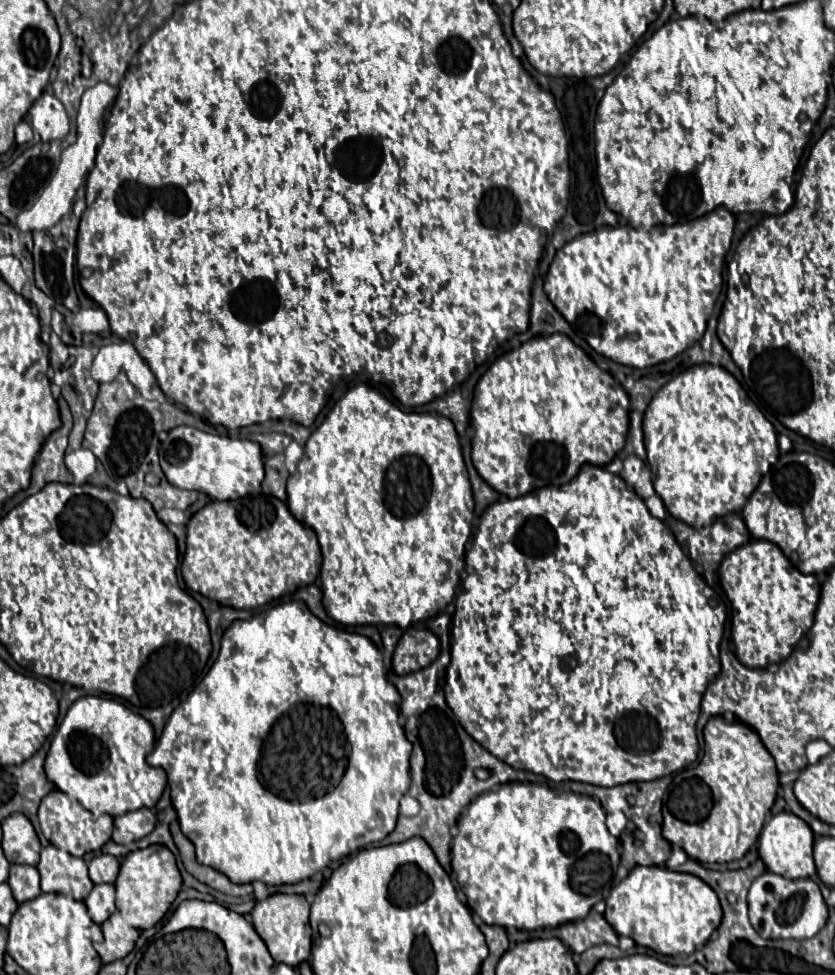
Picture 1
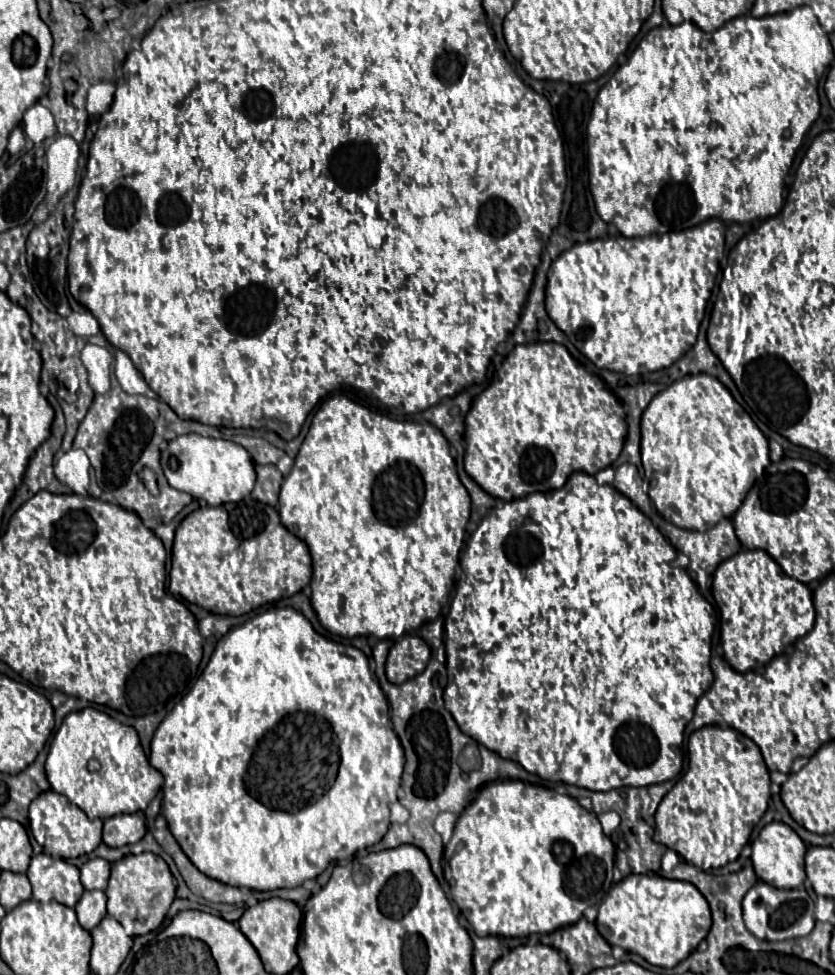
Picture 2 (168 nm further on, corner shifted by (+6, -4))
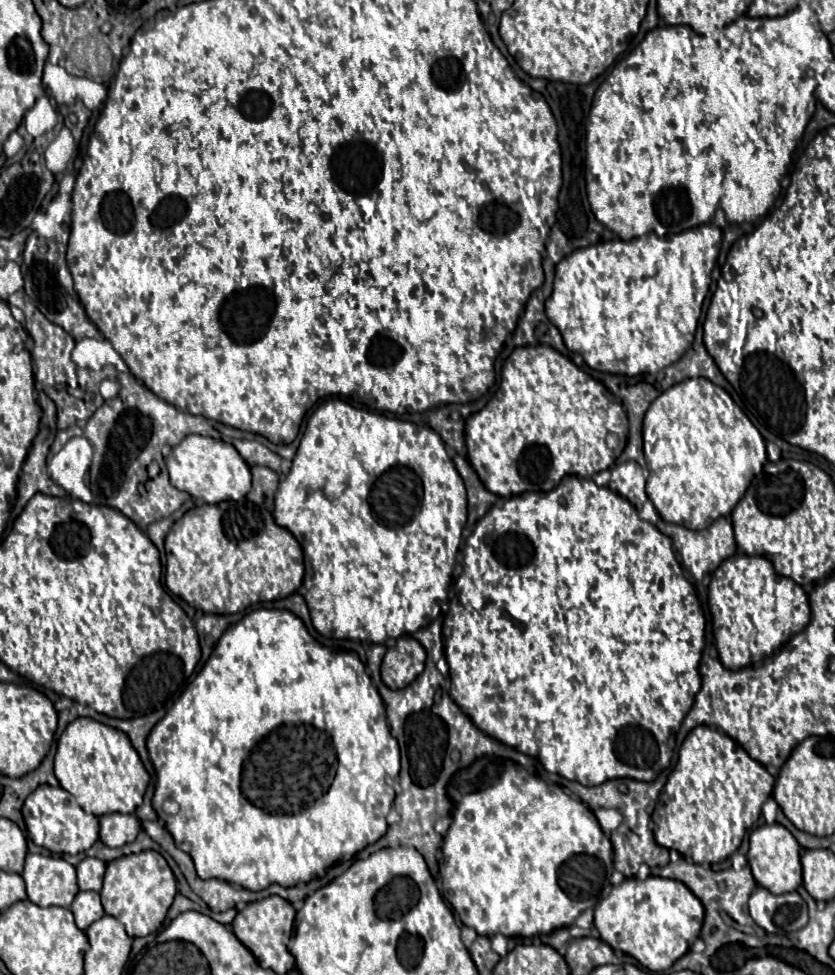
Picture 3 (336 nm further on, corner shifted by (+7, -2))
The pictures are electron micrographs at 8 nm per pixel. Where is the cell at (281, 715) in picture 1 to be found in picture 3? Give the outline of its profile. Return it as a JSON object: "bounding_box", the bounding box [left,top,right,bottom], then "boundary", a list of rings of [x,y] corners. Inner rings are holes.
{"bounding_box":[146,609,400,891],"boundary":[[[254,609],[240,623],[226,629],[220,641],[216,643],[210,659],[202,667],[202,671],[180,695],[180,699],[172,705],[166,717],[154,725],[146,745],[148,745],[150,761],[156,771],[156,791],[152,797],[152,807],[158,813],[158,817],[164,821],[166,829],[172,833],[176,845],[180,845],[180,849],[184,849],[192,857],[198,877],[204,879],[216,877],[250,891],[262,891],[272,883],[278,883],[282,887],[292,887],[296,883],[308,883],[314,877],[324,877],[334,863],[350,861],[356,853],[376,843],[386,833],[388,827],[386,815],[394,801],[392,783],[400,771],[400,753],[398,753],[398,743],[390,735],[386,723],[384,703],[376,687],[372,685],[370,677],[366,675],[366,669],[356,653],[338,655],[328,647],[320,645],[306,631],[304,623],[296,615],[284,609]]]}

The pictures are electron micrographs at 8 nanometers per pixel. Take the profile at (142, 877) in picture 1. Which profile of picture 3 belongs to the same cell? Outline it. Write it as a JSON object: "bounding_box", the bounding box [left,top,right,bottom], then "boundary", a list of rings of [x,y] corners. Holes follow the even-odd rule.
{"bounding_box":[100,851,176,937],"boundary":[[[158,851],[124,855],[106,865],[104,887],[100,891],[102,907],[108,915],[124,923],[126,933],[130,937],[146,937],[154,933],[162,925],[174,901],[174,895],[176,895],[176,877],[168,867],[166,859]]]}

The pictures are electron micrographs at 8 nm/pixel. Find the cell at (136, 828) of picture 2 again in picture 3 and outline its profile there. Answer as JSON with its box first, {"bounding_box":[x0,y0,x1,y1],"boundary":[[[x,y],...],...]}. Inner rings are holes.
{"bounding_box":[100,813,140,847],"boundary":[[[110,813],[100,817],[100,841],[106,847],[122,847],[132,843],[140,831],[140,821],[136,815]]]}

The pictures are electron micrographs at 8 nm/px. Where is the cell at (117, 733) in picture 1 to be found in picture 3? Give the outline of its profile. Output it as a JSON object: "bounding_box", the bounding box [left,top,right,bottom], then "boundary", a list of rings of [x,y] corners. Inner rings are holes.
{"bounding_box":[54,717,150,817],"boundary":[[[78,717],[62,733],[54,759],[54,773],[60,785],[76,803],[96,817],[106,813],[134,813],[142,803],[150,775],[146,773],[136,749],[124,733],[88,717]]]}

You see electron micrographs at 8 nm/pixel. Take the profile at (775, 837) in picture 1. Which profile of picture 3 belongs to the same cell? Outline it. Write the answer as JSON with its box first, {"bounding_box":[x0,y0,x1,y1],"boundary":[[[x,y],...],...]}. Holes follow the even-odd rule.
{"bounding_box":[748,823,802,893],"boundary":[[[780,823],[756,827],[750,835],[750,849],[748,849],[748,865],[758,885],[772,893],[790,893],[802,885],[802,865],[800,865],[800,845],[792,837],[792,833],[782,827]]]}

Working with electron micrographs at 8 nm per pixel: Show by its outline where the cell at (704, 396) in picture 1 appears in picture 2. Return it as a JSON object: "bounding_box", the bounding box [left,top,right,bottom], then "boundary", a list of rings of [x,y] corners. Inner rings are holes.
{"bounding_box":[640,373,770,531],"boundary":[[[707,373],[685,375],[683,379],[671,383],[667,389],[663,389],[661,393],[657,393],[657,395],[651,399],[649,407],[643,411],[640,428],[641,461],[644,468],[644,478],[649,481],[648,495],[651,497],[653,505],[655,505],[655,509],[657,509],[669,523],[673,523],[673,525],[677,525],[677,527],[681,527],[681,529],[689,529],[689,531],[707,531],[709,527],[713,527],[713,525],[715,525],[717,521],[721,521],[723,517],[733,517],[735,511],[741,507],[745,495],[749,493],[749,490],[756,483],[758,477],[763,476],[765,469],[770,464],[769,442],[767,437],[759,431],[759,427],[757,427],[757,425],[753,423],[753,419],[745,413],[745,409],[733,399],[733,395],[727,391],[727,387],[725,387],[719,379],[715,379],[715,377],[707,375]]]}

